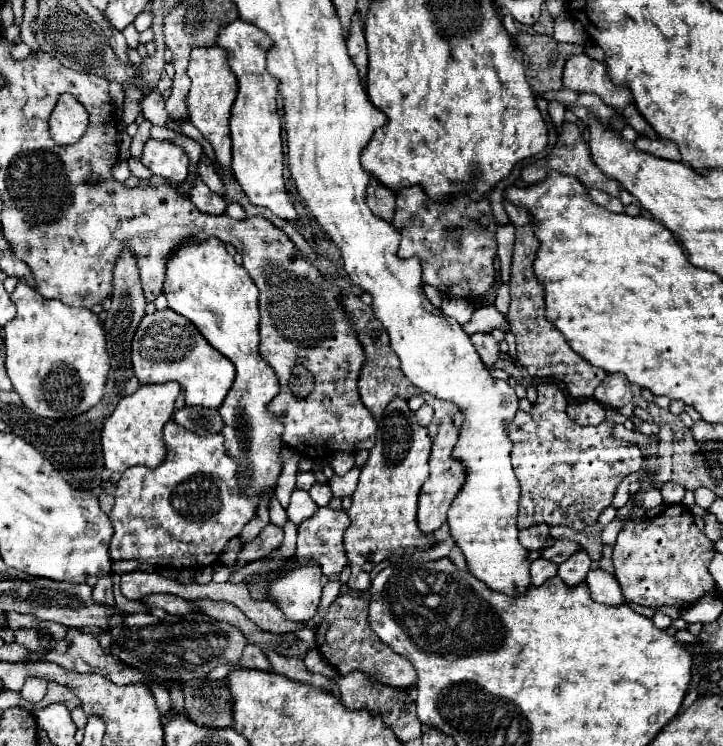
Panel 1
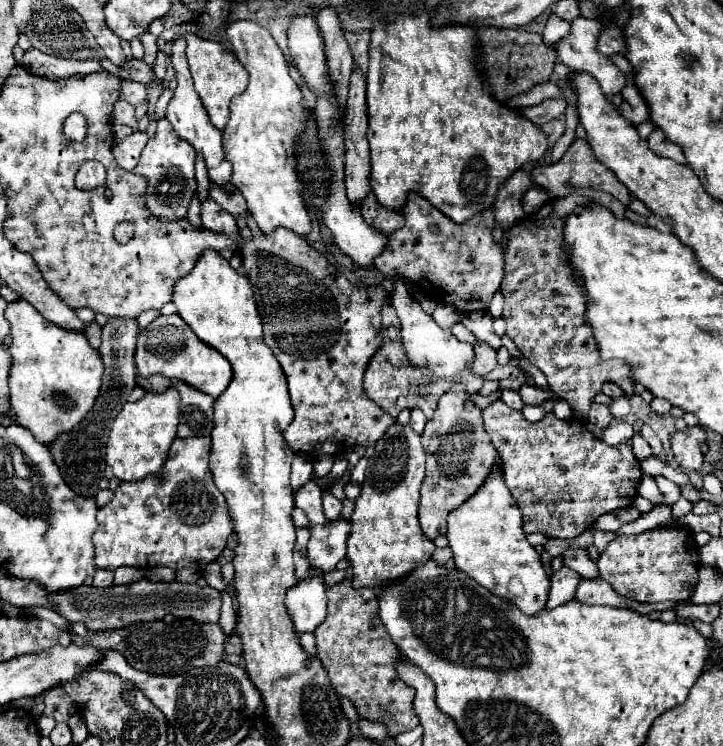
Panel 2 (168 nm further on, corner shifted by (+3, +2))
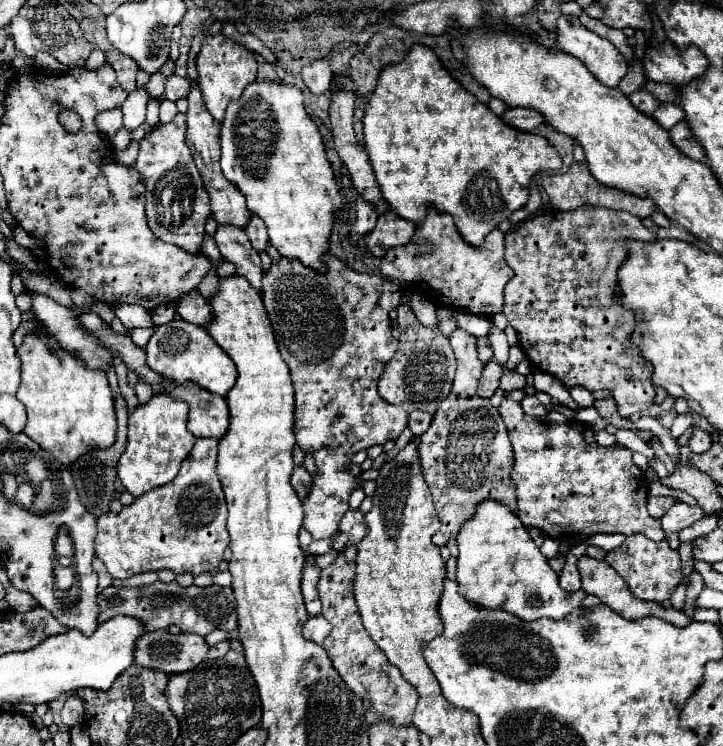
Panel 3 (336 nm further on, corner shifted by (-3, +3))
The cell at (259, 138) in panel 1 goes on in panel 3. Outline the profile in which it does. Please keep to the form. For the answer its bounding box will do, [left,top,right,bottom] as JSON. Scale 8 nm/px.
[221,82,343,272]

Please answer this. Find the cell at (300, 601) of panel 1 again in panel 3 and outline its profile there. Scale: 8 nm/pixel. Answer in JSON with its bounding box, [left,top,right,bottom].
[303,616,331,644]

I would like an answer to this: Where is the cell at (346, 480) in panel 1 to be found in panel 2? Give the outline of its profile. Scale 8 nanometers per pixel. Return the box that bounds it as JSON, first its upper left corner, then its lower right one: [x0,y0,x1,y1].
[351,459,367,485]

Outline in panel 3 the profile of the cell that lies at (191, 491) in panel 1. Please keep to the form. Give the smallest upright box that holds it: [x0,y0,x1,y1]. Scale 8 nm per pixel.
[95,438,229,580]

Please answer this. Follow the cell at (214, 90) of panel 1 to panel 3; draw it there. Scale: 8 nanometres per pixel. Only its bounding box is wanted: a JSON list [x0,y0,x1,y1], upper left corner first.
[197,34,257,120]

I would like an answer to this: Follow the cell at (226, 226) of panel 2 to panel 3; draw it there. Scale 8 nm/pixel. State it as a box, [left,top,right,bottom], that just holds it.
[215,226,263,294]

